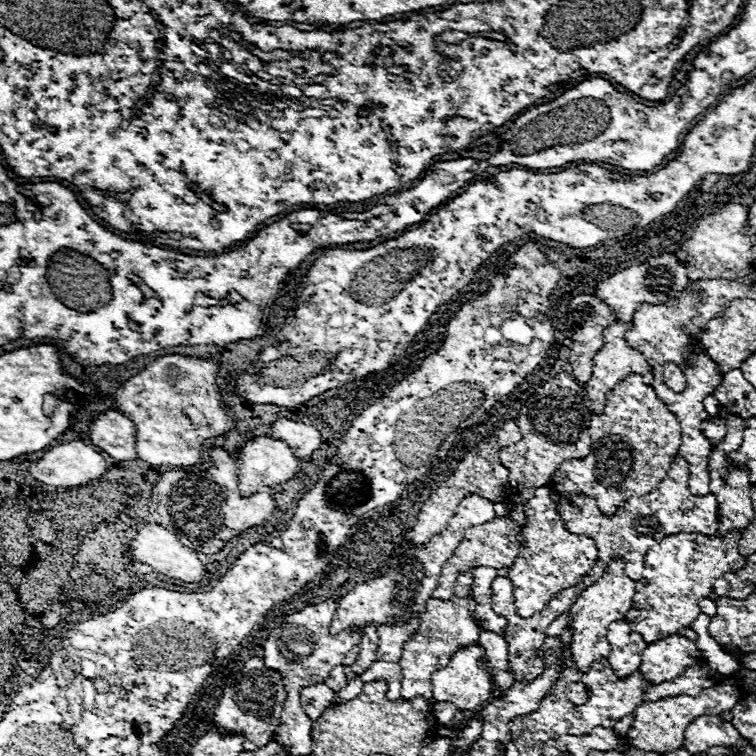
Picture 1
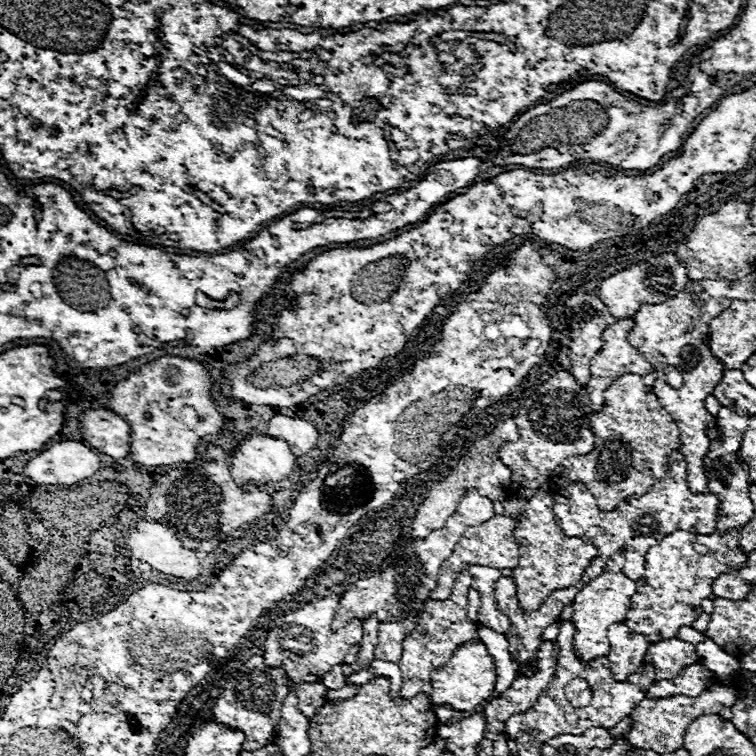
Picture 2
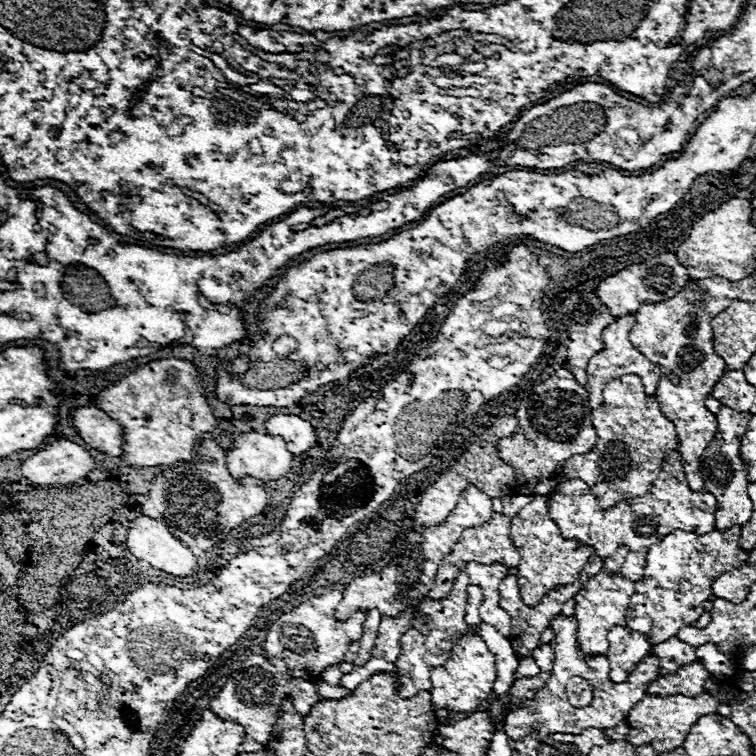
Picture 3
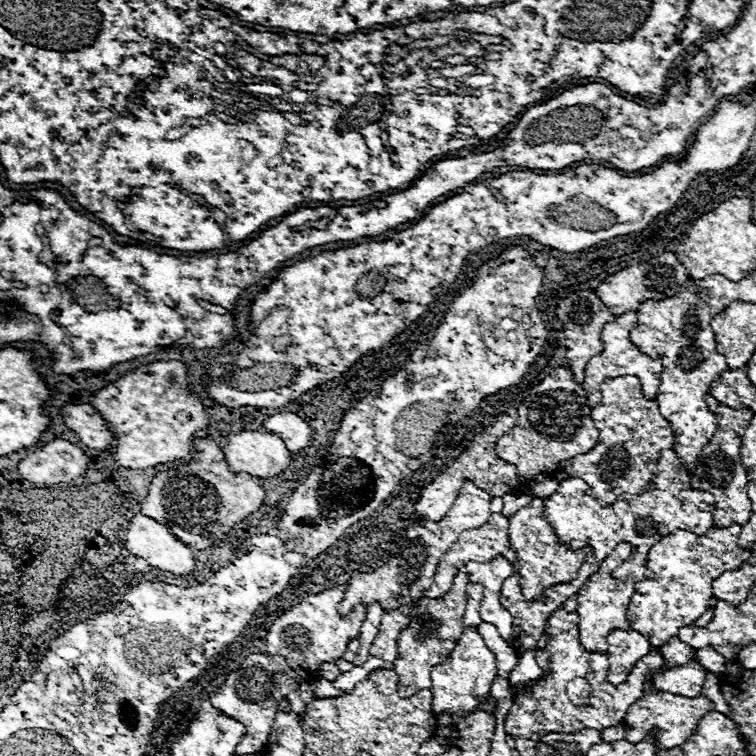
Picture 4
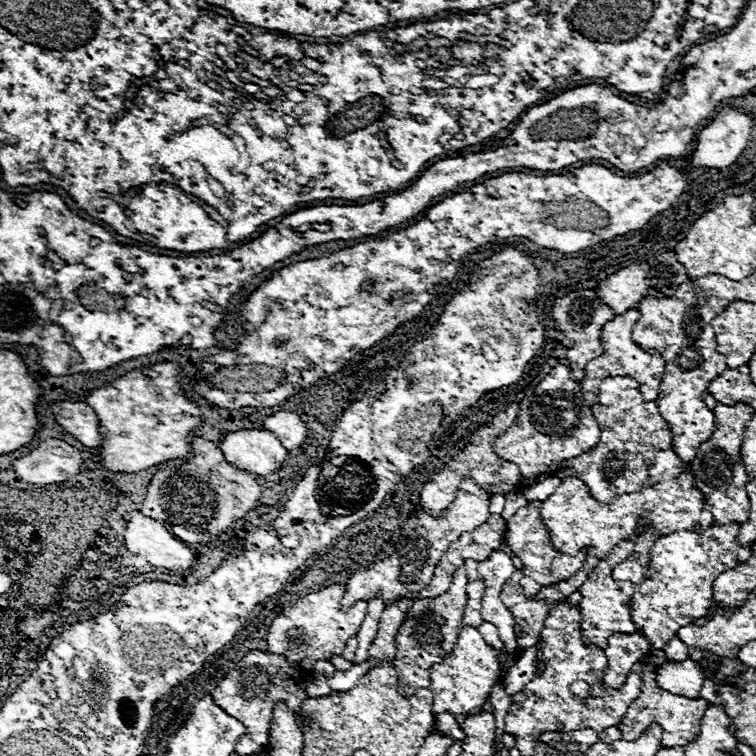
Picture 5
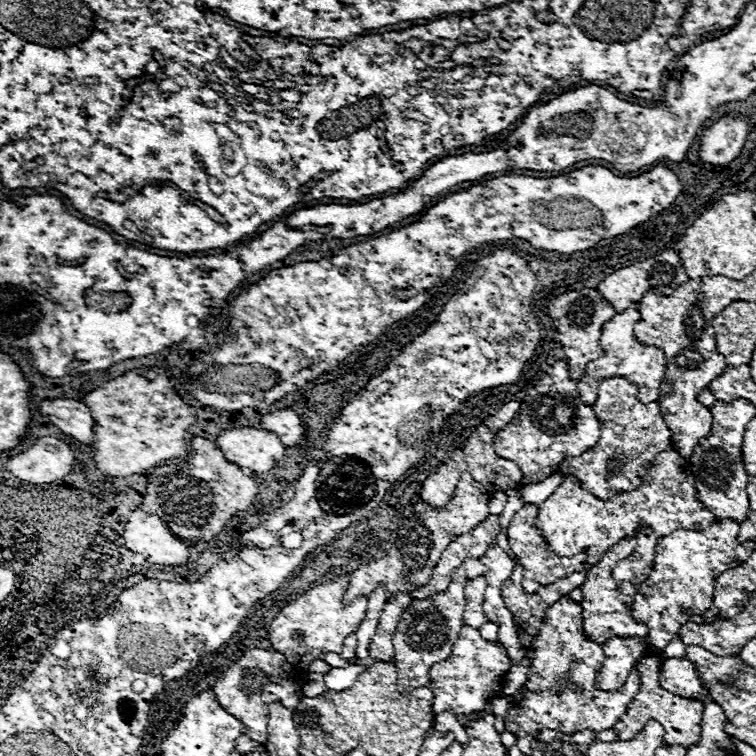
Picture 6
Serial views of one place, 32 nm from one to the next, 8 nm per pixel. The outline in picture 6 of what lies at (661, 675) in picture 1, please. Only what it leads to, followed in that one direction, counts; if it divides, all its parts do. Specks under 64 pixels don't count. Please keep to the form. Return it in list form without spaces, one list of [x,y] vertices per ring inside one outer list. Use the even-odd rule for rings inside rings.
[[[672,638],[672,642],[668,642],[668,646],[664,648],[664,656],[666,658],[684,658],[686,656],[684,642],[680,642],[680,638]]]

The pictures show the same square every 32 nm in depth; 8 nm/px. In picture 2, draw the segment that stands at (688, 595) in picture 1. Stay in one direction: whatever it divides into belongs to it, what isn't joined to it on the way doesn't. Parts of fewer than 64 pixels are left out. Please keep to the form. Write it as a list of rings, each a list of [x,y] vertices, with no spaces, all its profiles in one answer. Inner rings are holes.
[[[732,528],[724,534],[690,534],[672,532],[652,546],[646,554],[646,574],[636,582],[626,626],[644,634],[650,644],[676,636],[682,626],[690,626],[702,614],[702,600],[710,598],[712,582],[724,572],[740,570],[748,556],[738,548],[740,530]]]

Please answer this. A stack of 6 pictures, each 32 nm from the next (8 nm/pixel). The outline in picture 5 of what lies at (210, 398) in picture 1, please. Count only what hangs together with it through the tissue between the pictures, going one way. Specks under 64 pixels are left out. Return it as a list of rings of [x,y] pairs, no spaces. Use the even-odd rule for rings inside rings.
[[[176,362],[154,364],[148,370],[154,374],[146,376],[142,368],[136,368],[90,392],[84,400],[100,420],[100,434],[104,440],[96,458],[104,470],[130,474],[188,456],[188,434],[200,426],[200,408],[190,402],[178,386],[182,374]]]

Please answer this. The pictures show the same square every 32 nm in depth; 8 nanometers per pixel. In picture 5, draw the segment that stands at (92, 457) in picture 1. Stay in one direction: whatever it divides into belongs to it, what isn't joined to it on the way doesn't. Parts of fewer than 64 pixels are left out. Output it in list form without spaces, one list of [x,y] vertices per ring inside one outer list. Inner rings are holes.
[[[56,438],[40,440],[36,448],[12,462],[12,470],[16,472],[16,476],[32,484],[64,482],[78,474],[80,468],[80,452],[64,440]]]

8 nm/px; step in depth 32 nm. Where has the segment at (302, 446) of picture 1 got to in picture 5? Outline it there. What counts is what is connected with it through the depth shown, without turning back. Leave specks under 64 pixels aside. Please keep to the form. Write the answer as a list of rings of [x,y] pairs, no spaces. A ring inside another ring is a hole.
[[[280,410],[280,412],[266,416],[262,426],[264,426],[264,430],[274,432],[288,450],[300,448],[306,440],[306,432],[308,432],[306,424],[300,420],[300,416],[290,410]]]

